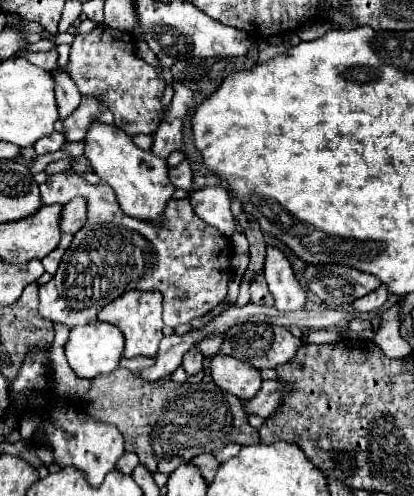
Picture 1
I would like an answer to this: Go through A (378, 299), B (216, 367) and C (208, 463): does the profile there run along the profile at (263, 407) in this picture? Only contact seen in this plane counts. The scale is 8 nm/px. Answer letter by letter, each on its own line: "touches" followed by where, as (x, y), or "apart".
A: apart
B: touches (256, 392)
C: apart

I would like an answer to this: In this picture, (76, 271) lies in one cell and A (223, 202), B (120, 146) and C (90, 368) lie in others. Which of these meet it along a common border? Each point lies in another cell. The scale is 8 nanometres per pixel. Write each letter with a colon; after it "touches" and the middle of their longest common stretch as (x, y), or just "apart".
A: touches (205, 222)
B: touches (133, 215)
C: touches (83, 324)

